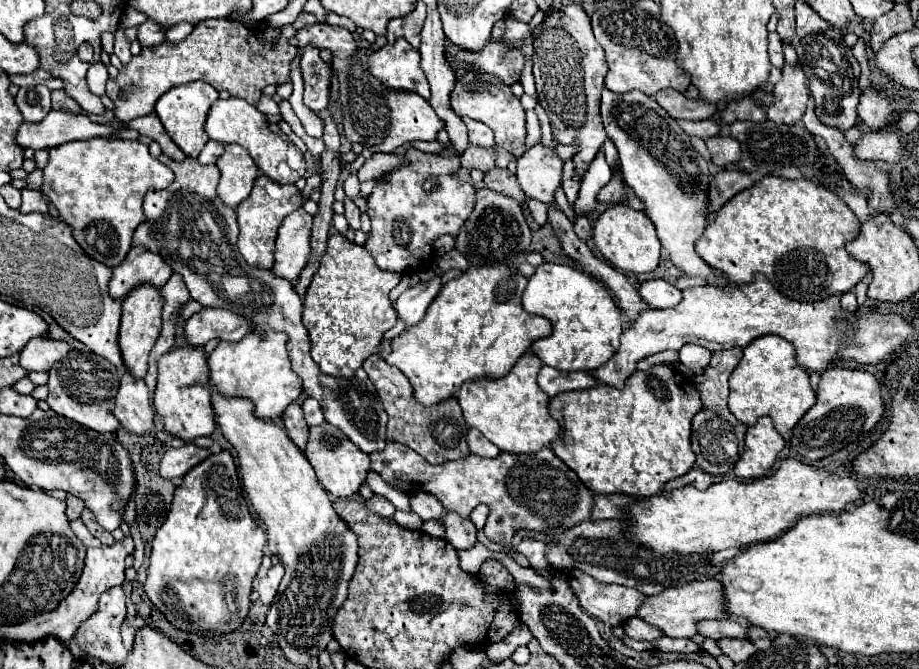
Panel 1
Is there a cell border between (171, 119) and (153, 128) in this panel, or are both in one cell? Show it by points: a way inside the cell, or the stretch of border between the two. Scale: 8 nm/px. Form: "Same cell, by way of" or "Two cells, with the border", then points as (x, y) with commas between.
Two cells, with the border (152, 111), (160, 118), (166, 133), (172, 138), (172, 141), (182, 149), (187, 157)

